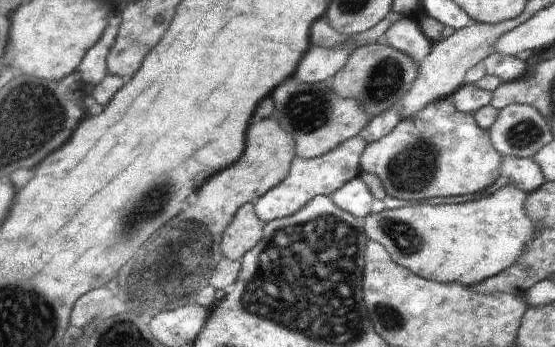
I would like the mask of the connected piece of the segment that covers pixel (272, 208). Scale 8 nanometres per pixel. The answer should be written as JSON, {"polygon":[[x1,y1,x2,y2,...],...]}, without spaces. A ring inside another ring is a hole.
{"polygon":[[358,135,344,141,338,145,338,148,334,148,325,155,320,155,320,157,314,157,314,159,296,157,292,161,292,167,289,169,289,175,285,177,285,180,254,201,258,217,268,223,292,216,293,213,304,208,313,197,318,195,329,196,336,192,344,184,360,175,361,156,367,145,368,141]]}

